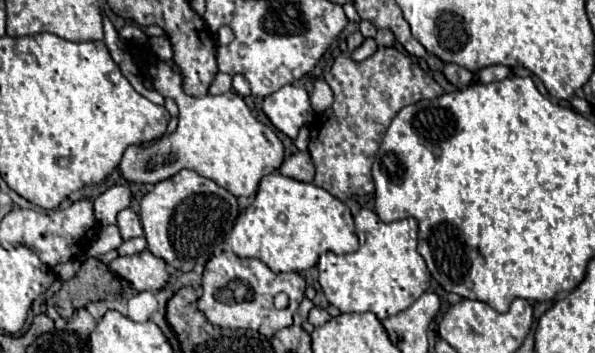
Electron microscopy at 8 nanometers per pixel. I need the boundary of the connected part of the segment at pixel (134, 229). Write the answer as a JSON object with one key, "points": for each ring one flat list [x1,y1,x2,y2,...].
{"points":[[126,208,118,214,118,230,120,230,120,236,122,240,130,240,130,238,136,238,136,236,142,236,144,230,142,230,142,224,140,224,140,218,132,212,132,208]]}

